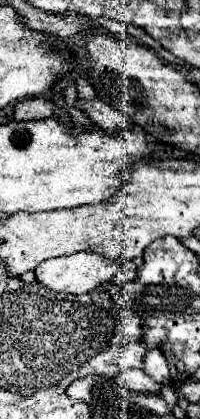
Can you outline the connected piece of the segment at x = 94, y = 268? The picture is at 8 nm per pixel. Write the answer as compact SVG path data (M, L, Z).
M78 252L64 258L48 258L34 270L36 282L66 294L86 294L110 282L118 272L118 262L92 252Z

